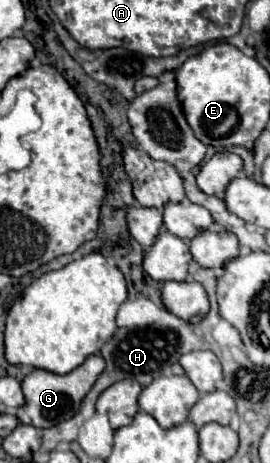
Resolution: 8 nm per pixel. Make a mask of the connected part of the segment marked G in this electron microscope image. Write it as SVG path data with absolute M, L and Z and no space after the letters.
M94 354L94 356L88 356L78 368L74 368L68 374L54 374L54 372L46 372L46 370L40 370L40 368L30 370L22 380L26 404L22 404L22 408L18 408L16 418L22 424L30 424L30 426L36 426L36 428L50 428L50 426L54 426L62 420L72 418L80 408L82 398L92 388L94 380L102 374L104 368L106 368L106 364L104 364L102 356Z

